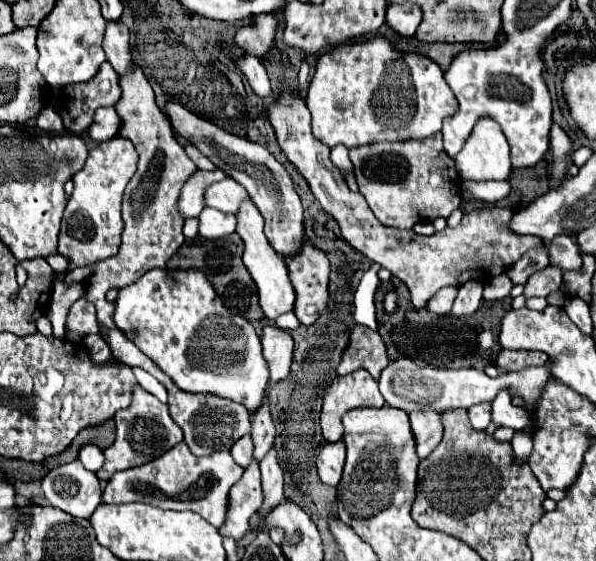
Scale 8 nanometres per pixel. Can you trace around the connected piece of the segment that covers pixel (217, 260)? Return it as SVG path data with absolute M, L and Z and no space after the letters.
M232 235L228 239L216 239L216 241L196 241L190 239L182 245L182 249L168 261L168 269L196 269L202 271L212 287L216 289L222 303L234 311L236 315L248 319L248 321L260 321L264 319L264 313L258 305L258 289L242 261L244 253L244 241L238 235Z

